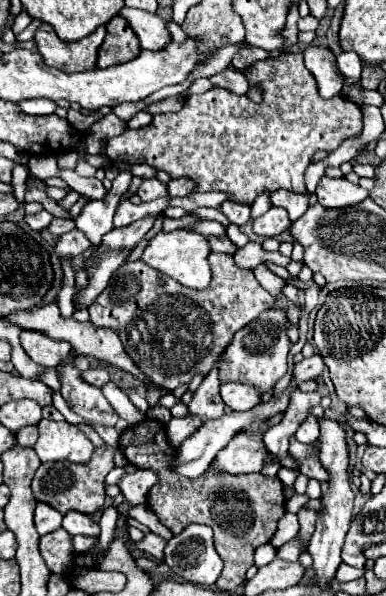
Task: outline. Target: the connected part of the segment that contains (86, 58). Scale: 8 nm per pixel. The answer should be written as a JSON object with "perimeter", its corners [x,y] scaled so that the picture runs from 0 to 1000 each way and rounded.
{"perimeter":[[[106,39],[106,45],[91,52],[91,76],[101,92],[111,96],[111,106],[127,112],[142,112],[168,122],[199,122],[199,119],[231,119],[251,109],[251,86],[272,65],[272,45],[262,42],[236,59],[189,69],[163,72],[137,45],[127,39]]]}

